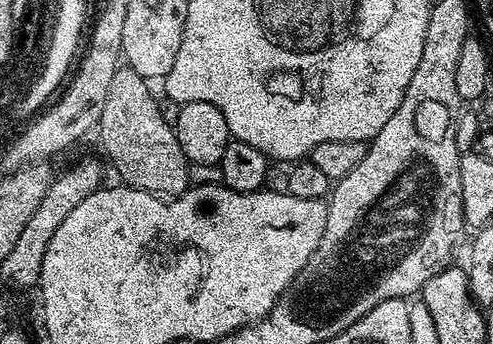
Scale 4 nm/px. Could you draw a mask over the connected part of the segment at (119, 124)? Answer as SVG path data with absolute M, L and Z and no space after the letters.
M120 65L113 81L109 83L109 96L105 99L104 110L101 111L101 120L97 127L99 142L107 153L106 161L115 165L120 183L160 196L183 194L189 188L189 163L185 152L181 152L181 144L177 144L174 125L167 122L165 116L161 116L160 99L155 98L154 92L147 86L150 86L148 79L133 72L131 66Z

